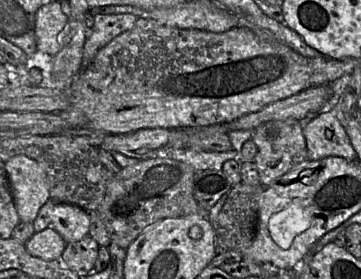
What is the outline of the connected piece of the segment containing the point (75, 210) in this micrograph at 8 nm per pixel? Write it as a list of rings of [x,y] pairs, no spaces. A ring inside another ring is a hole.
[[[56,203],[50,211],[50,219],[50,226],[62,236],[66,243],[81,240],[89,233],[88,211],[77,205]]]

